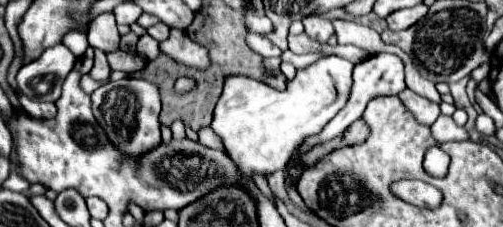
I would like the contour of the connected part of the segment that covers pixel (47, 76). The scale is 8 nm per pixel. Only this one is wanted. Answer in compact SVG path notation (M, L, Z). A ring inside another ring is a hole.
M57 43L45 49L39 59L25 63L17 73L17 85L23 95L37 101L57 101L61 97L61 85L75 65L75 55Z

